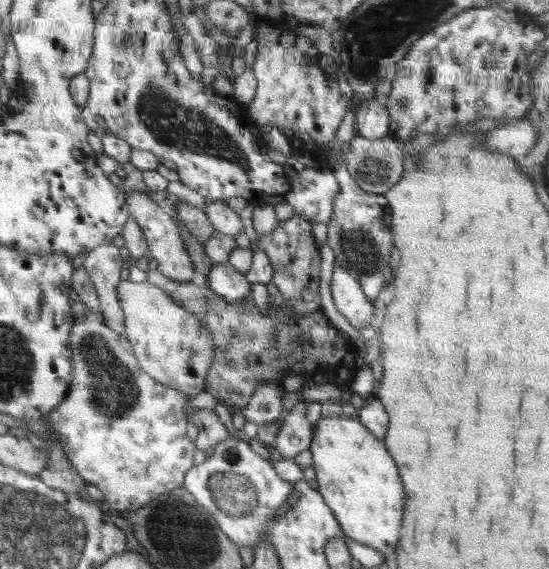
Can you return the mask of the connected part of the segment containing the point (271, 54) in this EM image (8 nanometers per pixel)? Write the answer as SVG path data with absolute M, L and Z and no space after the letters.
M265 46L265 48L257 49L257 53L255 56L255 64L252 68L252 72L254 73L254 78L256 79L256 93L253 97L253 101L247 107L251 110L251 114L253 115L255 122L259 121L259 124L270 124L273 127L280 128L283 133L285 133L288 138L291 140L291 144L293 145L294 141L303 140L309 142L319 142L319 144L327 144L329 140L333 140L335 138L335 132L337 132L337 128L339 128L339 124L343 122L343 118L345 118L345 114L347 112L351 112L354 114L355 111L353 110L353 106L355 106L355 98L345 98L343 94L341 94L341 88L337 86L337 82L333 80L333 78L329 78L319 66L317 66L317 60L313 56L307 56L306 52L302 52L297 48L286 48L284 46Z

